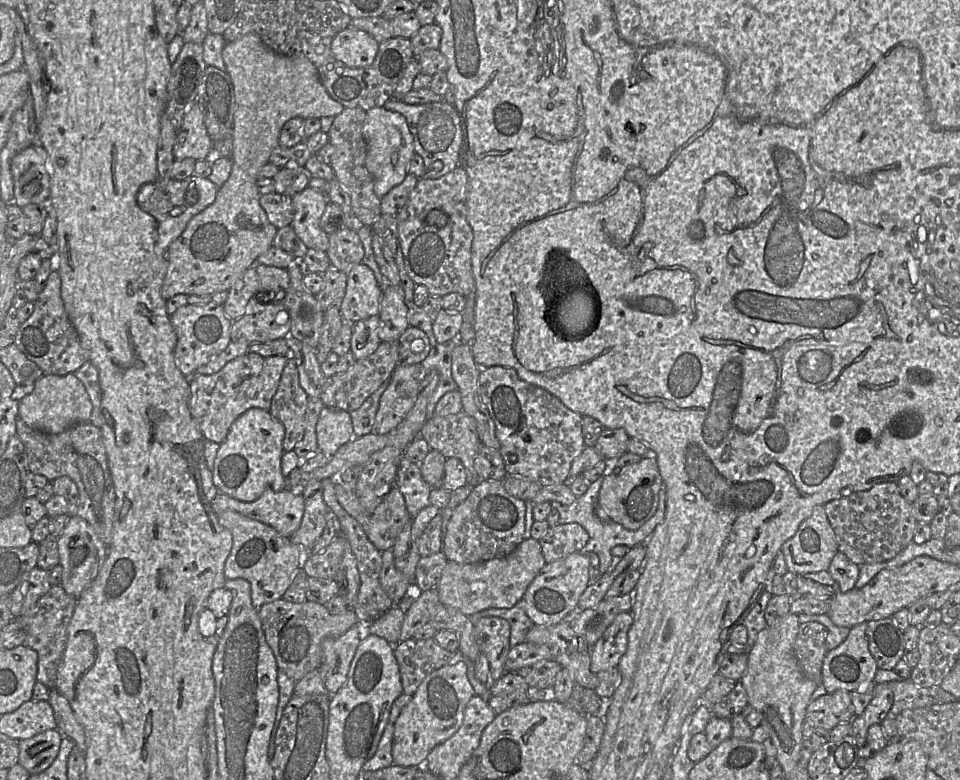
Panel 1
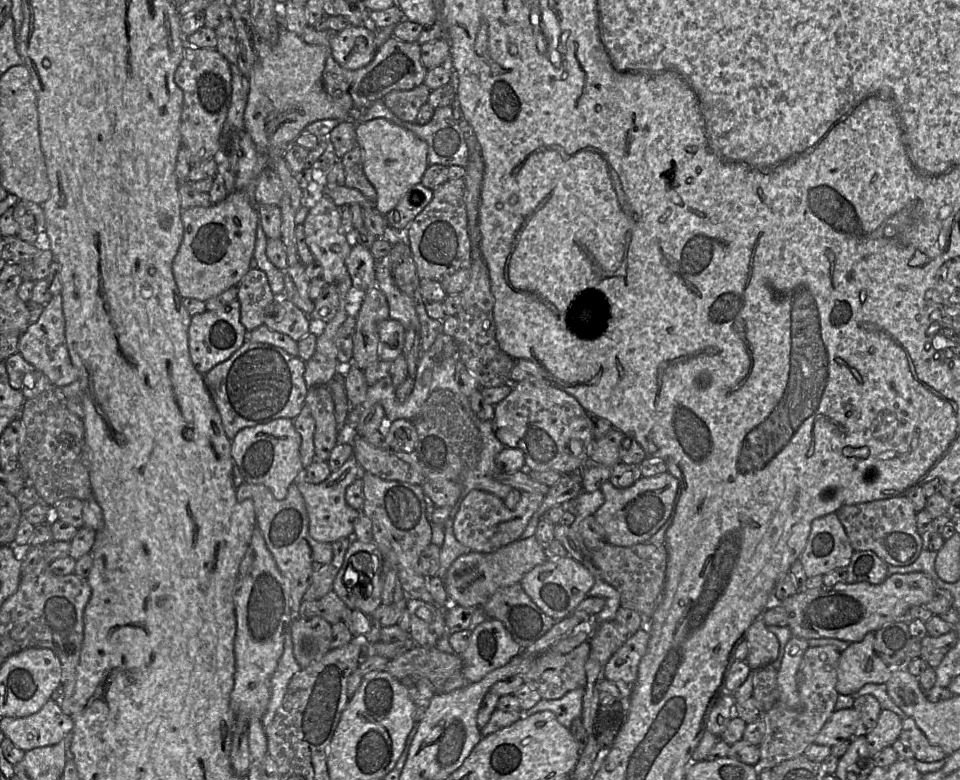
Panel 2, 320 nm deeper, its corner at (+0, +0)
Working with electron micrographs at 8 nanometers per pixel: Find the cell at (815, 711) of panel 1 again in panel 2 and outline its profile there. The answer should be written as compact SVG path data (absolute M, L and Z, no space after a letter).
M853 707L834 711L814 743L832 747L843 740L852 739L856 732L860 732L860 717Z

